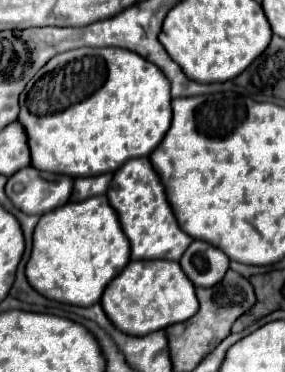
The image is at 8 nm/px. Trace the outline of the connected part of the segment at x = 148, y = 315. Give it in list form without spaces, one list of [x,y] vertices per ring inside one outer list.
[[[131,260],[123,272],[119,272],[107,290],[103,292],[101,306],[105,314],[119,326],[119,330],[143,336],[161,328],[167,328],[177,322],[185,322],[197,312],[197,296],[195,296],[195,286],[183,274],[179,262],[173,260]]]

